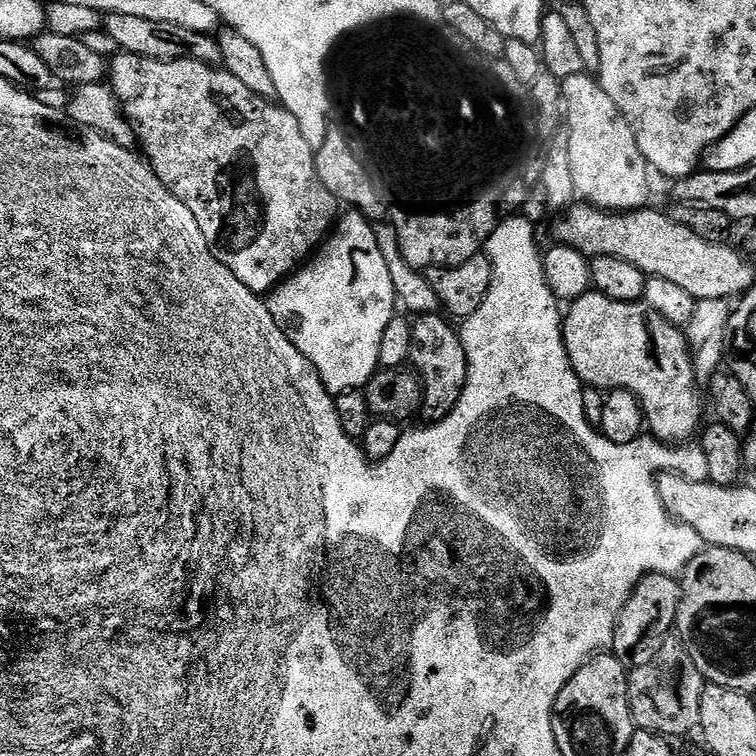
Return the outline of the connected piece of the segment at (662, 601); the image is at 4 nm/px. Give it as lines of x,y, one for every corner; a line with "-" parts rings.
650,574
643,576
638,586
630,594
630,598
622,606
622,614
614,626
611,655
616,656
625,668
631,670
638,666
646,666
654,654
669,639
670,633
676,626
676,615
680,605
681,581
666,574

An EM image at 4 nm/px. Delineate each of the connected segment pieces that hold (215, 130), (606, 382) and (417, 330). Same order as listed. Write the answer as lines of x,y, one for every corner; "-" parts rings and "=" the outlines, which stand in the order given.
129,52
117,54
110,60
110,87
112,93
124,105
124,115
134,130
139,147
144,147
143,155
146,163
156,177
198,218
198,226
202,226
202,234
206,234
206,242
212,247
212,254
217,256
227,268
234,270
234,274
249,290
257,294
267,294
281,283
289,274
301,267
317,251
318,245
329,235
330,229
338,220
338,201
327,192
326,186
319,180
318,170
315,168
316,153
306,142
306,134
302,134
302,126
298,126
298,118
287,112
279,103
271,99
254,94
244,83
238,82
234,74
225,72
223,67
203,64
197,60
151,60
135,56
=
593,290
567,305
562,323
564,345
570,362
589,389
633,392
644,408
647,431
665,444
683,445
701,431
706,404
702,399
701,385
700,388
696,385
698,368
694,363
694,353
688,347
687,335
670,322
666,322
662,314
658,314
643,302
614,302
614,298
606,298
602,293
=
424,314
412,325
414,342
410,364
424,386
422,416
428,422
445,420
452,413
454,406
462,398
468,381
468,359
460,341
460,333
447,322
449,323
443,315

